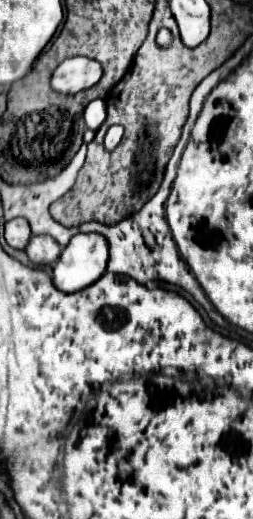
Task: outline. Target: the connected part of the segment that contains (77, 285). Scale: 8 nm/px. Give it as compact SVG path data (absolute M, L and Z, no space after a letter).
M78 234L62 250L52 268L52 282L60 292L72 294L94 284L106 270L108 244L100 234Z

